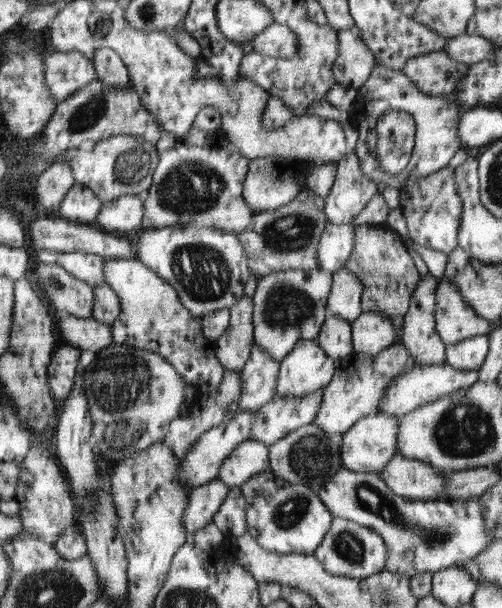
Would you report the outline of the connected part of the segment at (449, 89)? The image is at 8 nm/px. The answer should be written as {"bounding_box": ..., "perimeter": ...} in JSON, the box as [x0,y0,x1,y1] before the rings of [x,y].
{"bounding_box":[402,50,470,98],"perimeter":[[[444,50],[410,57],[402,72],[426,95],[451,98],[456,93],[456,84],[466,76],[470,64],[454,61]]]}

